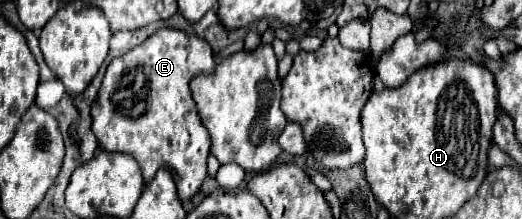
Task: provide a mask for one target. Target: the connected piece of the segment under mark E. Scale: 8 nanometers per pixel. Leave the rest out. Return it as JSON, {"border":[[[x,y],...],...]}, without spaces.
{"border":[[[160,29],[138,47],[112,59],[106,69],[98,97],[92,105],[92,131],[100,147],[104,151],[122,151],[132,155],[140,163],[146,183],[154,179],[158,169],[170,169],[178,187],[178,197],[182,201],[192,199],[208,175],[206,159],[210,155],[210,135],[200,121],[196,103],[192,99],[190,81],[198,75],[208,75],[214,69],[214,51],[208,41],[200,37],[188,37],[184,31],[178,29]]]}

